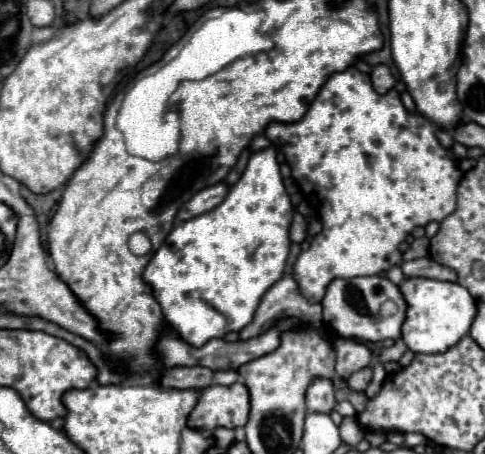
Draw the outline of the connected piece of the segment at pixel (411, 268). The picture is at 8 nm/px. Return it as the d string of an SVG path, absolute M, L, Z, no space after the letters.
M430 257L406 261L406 263L402 263L402 271L404 271L404 277L430 277L430 279L442 279L442 281L446 279L450 283L458 281L458 277L452 269L436 263Z

